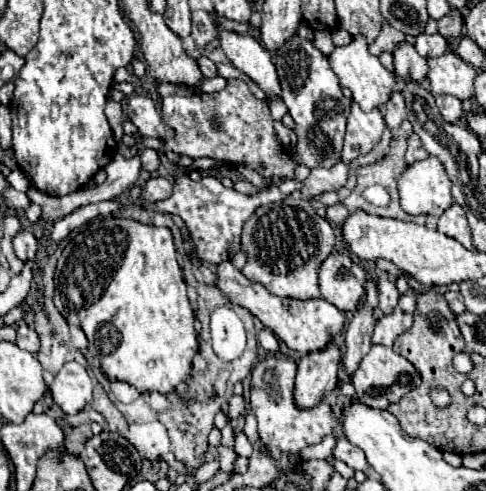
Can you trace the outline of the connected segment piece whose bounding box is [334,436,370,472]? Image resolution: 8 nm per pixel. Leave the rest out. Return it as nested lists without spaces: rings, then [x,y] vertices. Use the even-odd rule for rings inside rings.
[[[344,436],[338,438],[336,442],[336,448],[334,448],[334,458],[346,462],[350,468],[354,470],[362,470],[362,472],[368,472],[368,462],[366,462],[366,456],[362,454],[362,450],[354,444],[350,444]]]

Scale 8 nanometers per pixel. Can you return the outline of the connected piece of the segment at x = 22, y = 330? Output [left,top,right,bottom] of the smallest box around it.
[16,322,40,354]

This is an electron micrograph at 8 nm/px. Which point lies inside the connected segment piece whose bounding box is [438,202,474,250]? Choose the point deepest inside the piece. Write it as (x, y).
(453, 223)

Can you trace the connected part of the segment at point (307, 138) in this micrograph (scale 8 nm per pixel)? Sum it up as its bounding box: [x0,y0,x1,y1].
[274,34,350,168]

